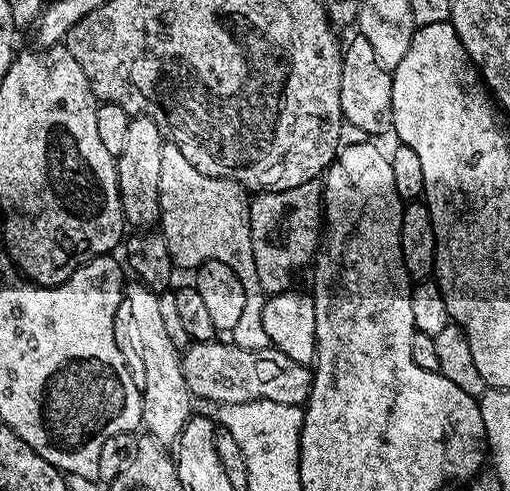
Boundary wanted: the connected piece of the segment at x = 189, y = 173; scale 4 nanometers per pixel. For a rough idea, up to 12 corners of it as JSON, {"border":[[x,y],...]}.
{"border":[[164,142],[162,242],[176,268],[221,261],[264,291],[248,192]]}

